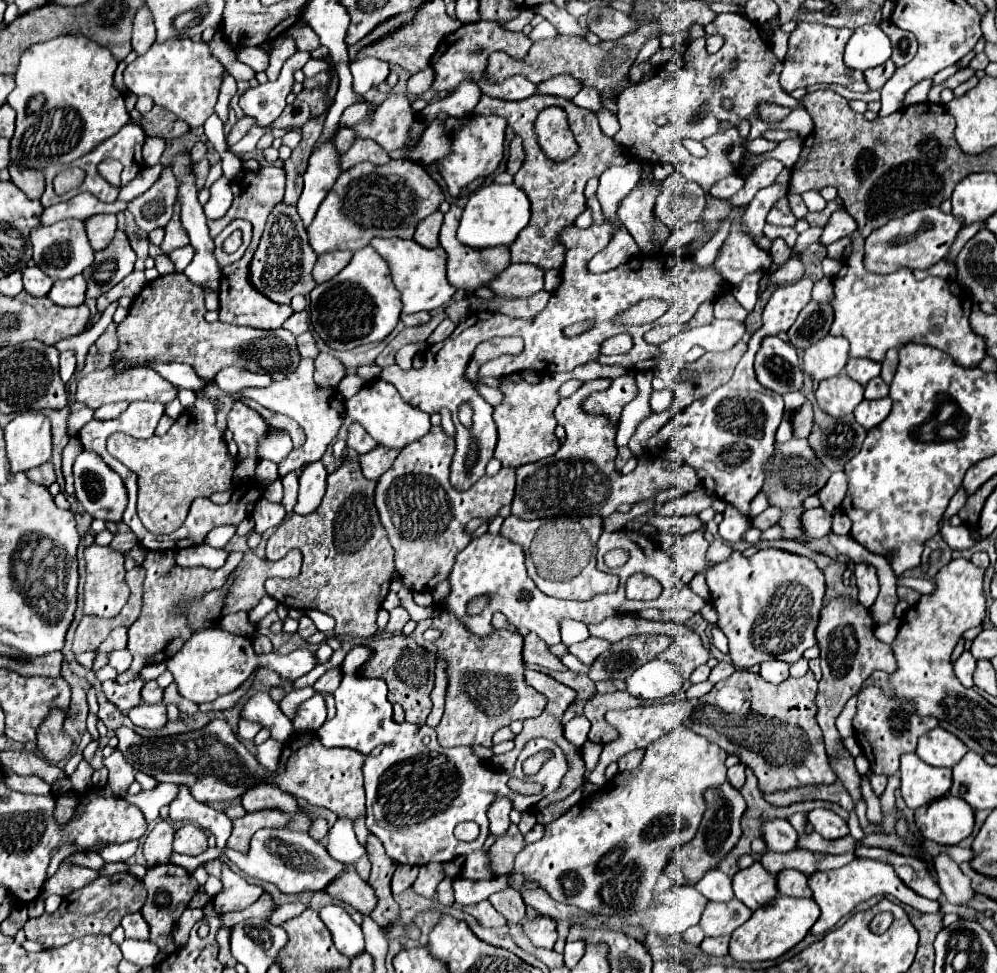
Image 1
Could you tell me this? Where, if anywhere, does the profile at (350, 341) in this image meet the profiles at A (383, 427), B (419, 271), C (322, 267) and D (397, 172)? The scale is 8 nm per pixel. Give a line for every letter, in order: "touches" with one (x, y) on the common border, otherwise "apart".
A: apart
B: touches (390, 274)
C: touches (337, 272)
D: touches (361, 248)

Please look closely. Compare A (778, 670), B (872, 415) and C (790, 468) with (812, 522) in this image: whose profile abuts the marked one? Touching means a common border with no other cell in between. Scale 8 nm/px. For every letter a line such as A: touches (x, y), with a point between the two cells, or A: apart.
A: apart
B: apart
C: touches (802, 525)

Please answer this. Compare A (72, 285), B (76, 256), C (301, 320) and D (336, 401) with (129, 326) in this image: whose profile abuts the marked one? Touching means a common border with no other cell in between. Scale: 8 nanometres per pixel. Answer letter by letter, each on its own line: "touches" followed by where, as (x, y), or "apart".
A: apart
B: apart
C: touches (289, 331)
D: touches (289, 374)

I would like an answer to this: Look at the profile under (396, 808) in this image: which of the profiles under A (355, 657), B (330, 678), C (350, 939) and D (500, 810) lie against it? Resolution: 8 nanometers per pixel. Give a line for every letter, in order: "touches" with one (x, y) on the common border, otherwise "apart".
A: touches (349, 674)
B: touches (339, 684)
C: apart
D: touches (489, 809)

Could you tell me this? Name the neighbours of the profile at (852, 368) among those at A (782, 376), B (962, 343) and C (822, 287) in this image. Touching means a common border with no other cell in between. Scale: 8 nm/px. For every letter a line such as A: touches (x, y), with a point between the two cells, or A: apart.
A: apart
B: touches (866, 358)
C: apart

